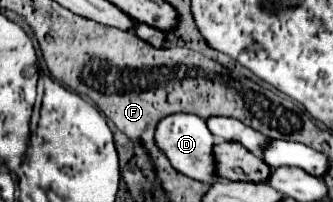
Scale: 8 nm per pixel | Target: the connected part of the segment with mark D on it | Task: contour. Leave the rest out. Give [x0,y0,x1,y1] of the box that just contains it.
[156,113,214,181]

